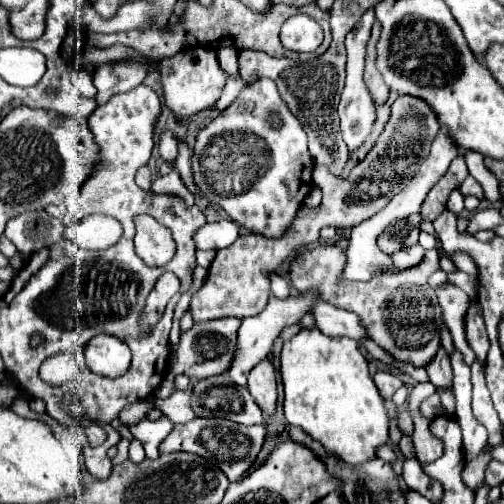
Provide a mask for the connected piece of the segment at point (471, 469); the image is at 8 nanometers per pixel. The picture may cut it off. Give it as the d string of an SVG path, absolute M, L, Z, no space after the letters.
M480 453L476 459L466 463L462 477L464 477L464 485L468 485L472 491L476 491L484 483L484 469L486 469L488 461L490 461L490 457Z

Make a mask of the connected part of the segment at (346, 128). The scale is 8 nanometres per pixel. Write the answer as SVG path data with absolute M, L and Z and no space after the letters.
M368 9L358 25L354 27L354 31L348 33L346 37L346 51L348 51L348 65L346 65L346 87L342 91L342 99L340 99L340 105L338 105L338 115L340 115L340 129L342 129L342 137L344 137L344 143L348 145L350 151L356 151L364 145L366 137L370 135L372 131L372 123L376 119L376 113L374 113L374 105L372 105L372 99L368 95L368 89L362 81L362 71L364 71L364 53L366 53L366 41L370 37L370 29L374 25L376 17L374 17L374 9Z

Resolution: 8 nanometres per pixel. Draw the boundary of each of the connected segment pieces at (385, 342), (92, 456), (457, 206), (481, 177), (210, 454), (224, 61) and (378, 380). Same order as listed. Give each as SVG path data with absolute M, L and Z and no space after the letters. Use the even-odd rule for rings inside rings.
M324 243L316 249L302 251L290 261L288 279L294 289L306 293L308 289L316 289L326 303L332 303L338 309L352 311L364 321L364 329L372 333L372 341L380 345L386 353L402 363L410 363L414 367L426 367L432 357L436 357L436 349L440 349L440 315L442 309L434 295L434 289L428 285L428 277L438 269L438 253L434 249L426 251L424 261L414 265L412 269L402 269L400 273L380 273L372 277L372 281L340 281L340 273L344 273L346 253L342 247Z
M84 451L84 461L86 461L86 469L88 473L96 479L104 479L108 477L110 469L112 469L112 463L110 463L110 457L106 455L108 451Z
M455 189L448 199L448 209L456 215L464 209L464 196L460 195L460 191Z
M464 151L462 155L464 155L464 161L468 165L470 175L482 185L484 197L490 201L500 201L502 195L498 191L498 179L484 167L484 157L480 157L480 153L470 153L470 151Z
M194 417L188 423L174 425L172 433L162 441L160 453L170 453L170 451L192 451L208 461L214 461L230 481L240 479L250 465L254 463L256 455L262 449L264 443L264 433L266 429L262 425L236 425L234 421L220 421L216 417Z
M220 47L216 51L216 57L220 61L220 67L224 69L224 73L228 77L236 77L238 75L238 53L232 47Z
M378 371L374 375L374 383L376 383L382 399L386 399L386 401L390 401L392 395L394 395L394 391L404 385L404 381L398 375L394 375L392 371Z

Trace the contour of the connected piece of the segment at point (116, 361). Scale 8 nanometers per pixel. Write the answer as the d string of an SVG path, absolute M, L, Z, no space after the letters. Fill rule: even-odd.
M102 333L96 335L86 345L86 365L92 373L102 377L120 377L128 371L130 365L130 349L124 341L114 335Z

